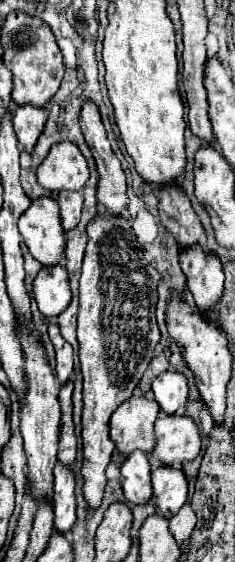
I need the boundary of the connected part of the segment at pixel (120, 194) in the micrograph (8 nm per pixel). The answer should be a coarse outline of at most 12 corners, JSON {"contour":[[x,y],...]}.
{"contour":[[98,106],[100,174],[80,276],[84,498],[102,502],[112,412],[160,340],[158,270],[130,218]]}

